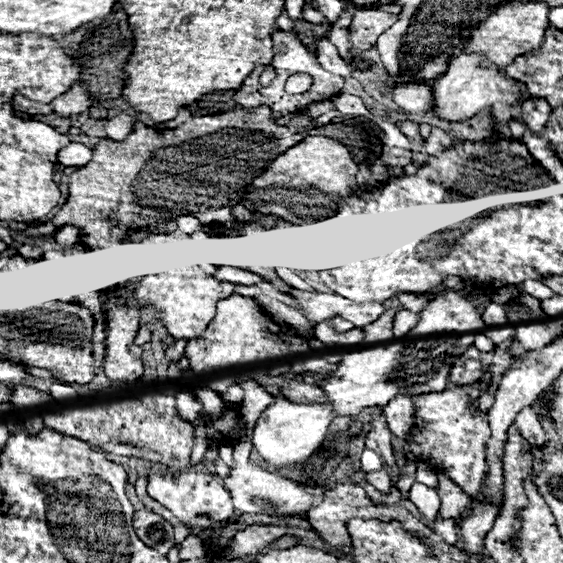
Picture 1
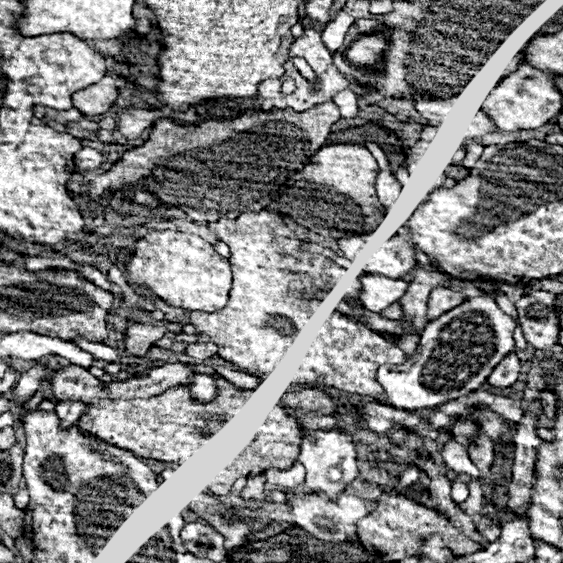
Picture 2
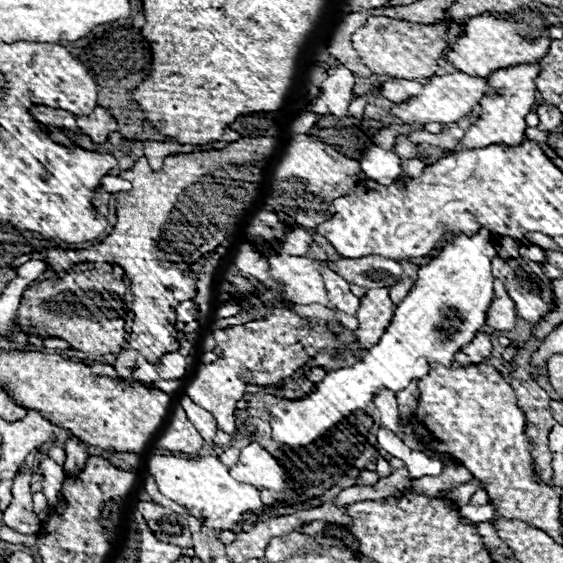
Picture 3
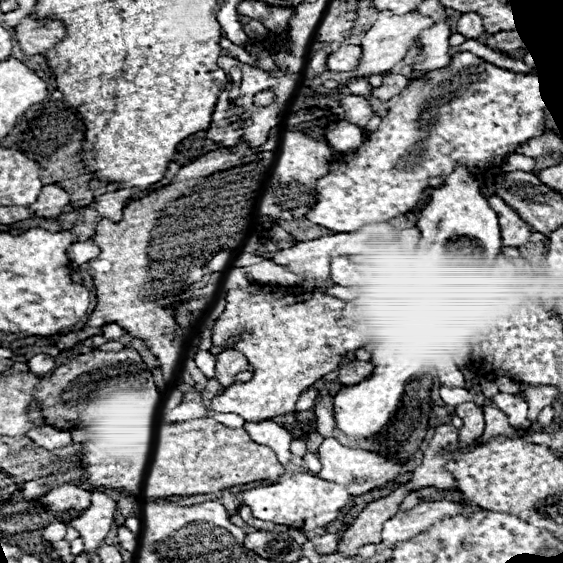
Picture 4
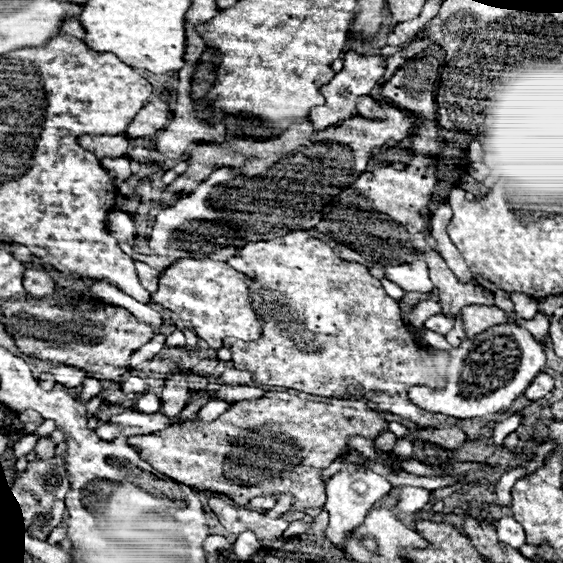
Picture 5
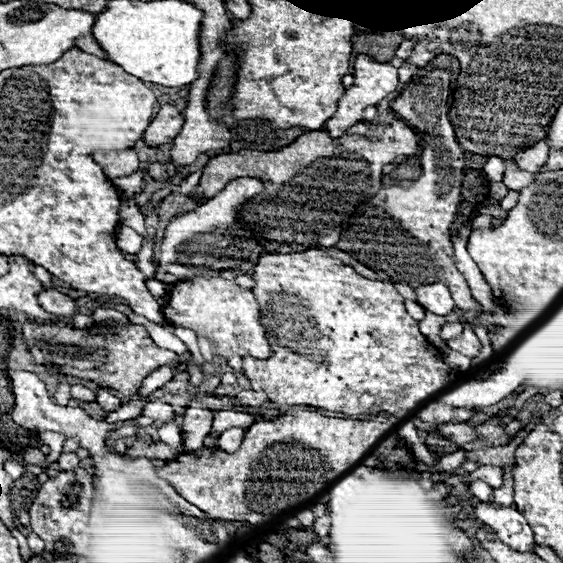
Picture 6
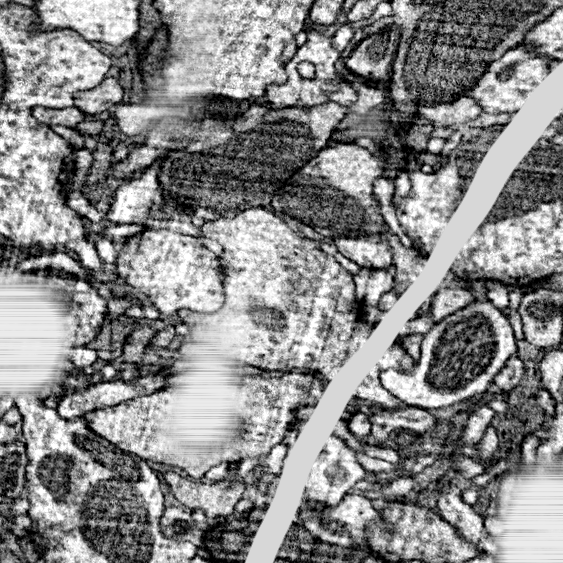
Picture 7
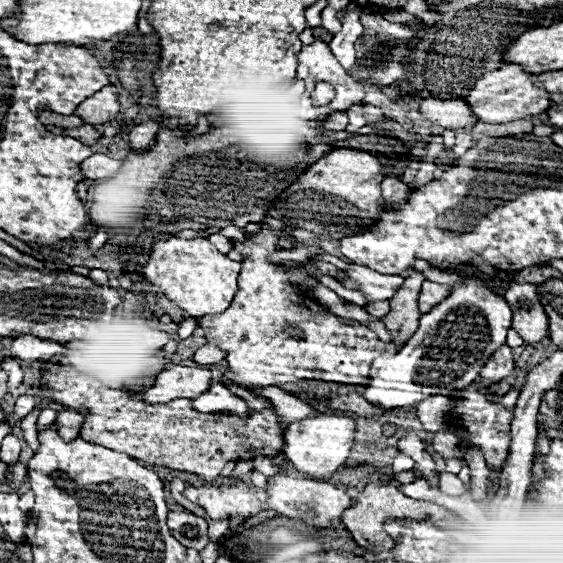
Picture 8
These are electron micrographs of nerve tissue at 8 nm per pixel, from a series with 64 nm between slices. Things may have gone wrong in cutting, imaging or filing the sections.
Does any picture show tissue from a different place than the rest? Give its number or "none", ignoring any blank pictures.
none

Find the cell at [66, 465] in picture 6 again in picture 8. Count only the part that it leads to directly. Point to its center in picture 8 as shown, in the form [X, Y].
[10, 449]

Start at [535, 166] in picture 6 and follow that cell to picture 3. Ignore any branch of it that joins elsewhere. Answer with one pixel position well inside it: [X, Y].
[395, 91]

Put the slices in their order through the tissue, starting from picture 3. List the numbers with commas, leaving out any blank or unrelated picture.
3, 4, 1, 8, 2, 7, 5, 6

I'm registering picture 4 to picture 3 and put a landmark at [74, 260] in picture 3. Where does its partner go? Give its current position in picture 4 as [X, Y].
[74, 342]

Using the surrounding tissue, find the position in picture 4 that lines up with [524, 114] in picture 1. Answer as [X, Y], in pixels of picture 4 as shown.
[460, 29]

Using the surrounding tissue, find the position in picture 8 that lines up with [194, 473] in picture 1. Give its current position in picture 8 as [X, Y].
[226, 477]

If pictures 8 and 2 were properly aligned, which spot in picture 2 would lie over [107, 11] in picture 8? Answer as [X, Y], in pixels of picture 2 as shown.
[99, 4]

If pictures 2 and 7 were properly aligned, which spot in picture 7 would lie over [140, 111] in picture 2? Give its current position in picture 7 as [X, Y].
[138, 111]

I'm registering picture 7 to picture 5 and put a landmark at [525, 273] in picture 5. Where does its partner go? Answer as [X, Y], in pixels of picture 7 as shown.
[501, 262]

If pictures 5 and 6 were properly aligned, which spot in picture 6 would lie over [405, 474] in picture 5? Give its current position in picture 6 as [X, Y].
[408, 469]

